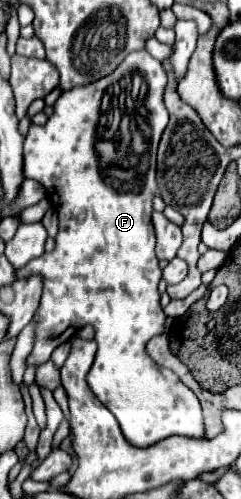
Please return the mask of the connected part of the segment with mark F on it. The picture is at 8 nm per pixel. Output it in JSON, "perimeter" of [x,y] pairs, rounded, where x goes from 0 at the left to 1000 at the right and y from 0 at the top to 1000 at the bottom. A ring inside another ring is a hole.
{"perimeter":[[[610,100],[544,104],[469,148],[386,168],[253,184],[220,212],[220,232],[195,240],[187,253],[145,253],[129,244],[129,232],[112,228],[120,269],[95,289],[95,353],[137,357],[187,373],[195,393],[245,433],[245,469],[228,477],[237,497],[71,541],[71,557],[104,557],[129,549],[178,553],[178,593],[145,629],[145,641],[162,641],[154,677],[112,729],[195,725],[228,697],[307,671],[307,661],[361,649],[386,653],[411,701],[394,709],[386,737],[369,741],[361,770],[386,790],[469,826],[527,886],[568,898],[618,898],[651,882],[726,870],[842,878],[842,834],[817,794],[718,745],[651,733],[602,705],[618,681],[689,661],[685,625],[660,609],[668,589],[651,581],[668,537],[643,513],[643,461],[627,449],[635,393],[651,389],[643,309],[660,277],[701,240],[693,216],[676,208],[685,168],[685,140],[635,112],[618,112]],[[444,180],[494,188],[469,212],[494,208],[510,212],[510,220],[485,224],[485,232],[502,236],[494,253],[444,277],[452,301],[419,301],[427,269],[411,273],[402,265],[427,228],[419,208]]]}

